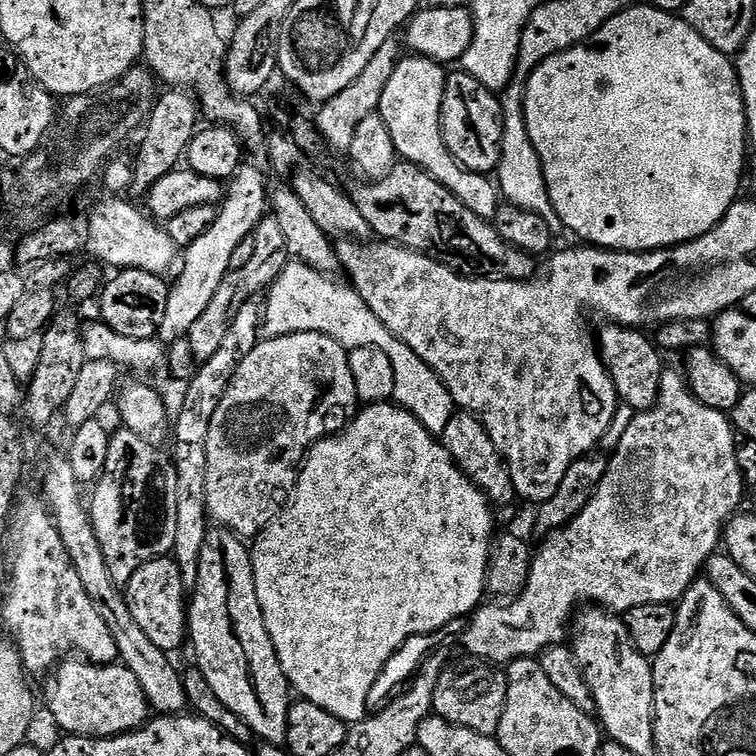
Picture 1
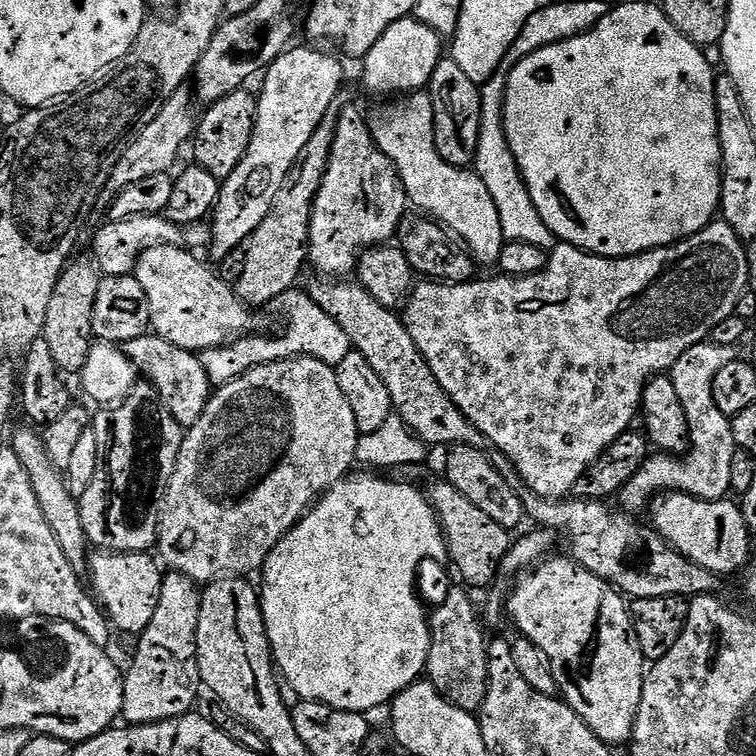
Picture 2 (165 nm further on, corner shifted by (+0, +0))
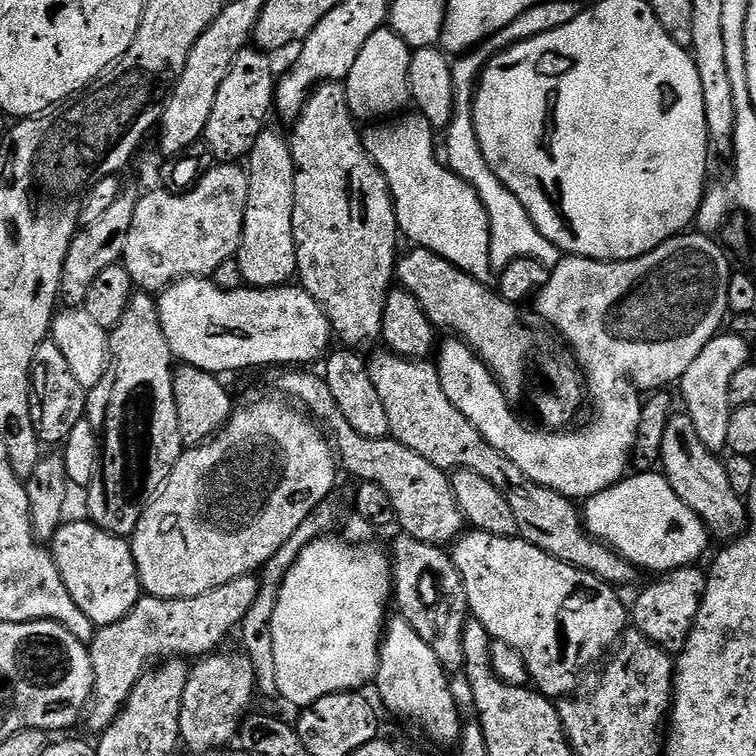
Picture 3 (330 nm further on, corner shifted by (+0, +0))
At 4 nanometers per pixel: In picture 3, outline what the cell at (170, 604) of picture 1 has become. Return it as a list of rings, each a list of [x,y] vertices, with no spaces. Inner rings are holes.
[[[87,518],[71,520],[61,524],[50,541],[58,574],[62,574],[62,582],[66,582],[70,598],[78,602],[78,610],[82,610],[82,614],[86,614],[97,628],[122,622],[122,618],[134,610],[142,595],[131,543],[123,536],[103,532]]]

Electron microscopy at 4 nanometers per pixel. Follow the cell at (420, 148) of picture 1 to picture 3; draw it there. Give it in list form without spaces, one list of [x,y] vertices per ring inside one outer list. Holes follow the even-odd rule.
[[[400,114],[373,123],[362,132],[366,154],[370,154],[388,183],[396,211],[396,225],[405,237],[408,235],[413,240],[411,243],[415,247],[430,250],[473,276],[480,284],[491,285],[494,269],[490,258],[490,218],[486,214],[486,206],[482,206],[482,198],[478,198],[476,191],[465,180],[458,178],[458,174],[454,174],[441,157],[440,160],[436,157],[437,133],[432,123],[419,114],[408,115]]]

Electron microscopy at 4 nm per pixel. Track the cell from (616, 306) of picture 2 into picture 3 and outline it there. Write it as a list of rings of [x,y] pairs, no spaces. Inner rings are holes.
[[[681,234],[676,236],[673,240],[668,240],[662,246],[650,250],[650,254],[642,254],[633,260],[591,260],[585,256],[565,255],[560,263],[552,269],[550,282],[546,282],[546,286],[542,286],[542,290],[534,297],[536,312],[545,320],[541,321],[568,345],[586,381],[587,395],[590,397],[591,403],[592,400],[596,403],[596,421],[589,428],[584,428],[581,432],[572,432],[576,430],[539,430],[540,432],[535,432],[534,429],[527,428],[516,417],[515,410],[508,405],[511,404],[510,398],[500,389],[500,383],[492,375],[492,371],[459,338],[448,338],[452,340],[446,341],[445,344],[443,341],[438,348],[438,357],[440,356],[440,360],[438,359],[438,371],[440,373],[440,381],[442,382],[442,390],[446,390],[446,398],[450,398],[450,402],[454,402],[456,409],[477,428],[482,434],[482,438],[486,438],[486,442],[490,442],[490,446],[494,446],[494,450],[506,454],[506,458],[510,458],[510,462],[514,462],[514,466],[518,466],[518,470],[522,470],[522,474],[526,474],[526,478],[530,478],[534,482],[538,482],[542,486],[546,486],[550,490],[554,490],[558,494],[567,496],[576,502],[583,502],[588,497],[606,490],[610,485],[617,484],[619,480],[624,479],[632,463],[632,449],[636,446],[636,435],[638,434],[638,426],[640,425],[640,409],[642,407],[642,395],[640,396],[640,392],[652,394],[657,390],[667,389],[669,387],[667,384],[675,385],[679,382],[686,374],[686,370],[690,370],[690,362],[694,362],[694,358],[698,358],[698,354],[702,354],[704,347],[721,331],[720,323],[723,322],[724,316],[726,320],[726,317],[729,315],[726,290],[730,290],[730,278],[734,271],[734,265],[728,261],[729,253],[719,243],[716,245],[712,241],[715,239],[711,235],[692,235]]]

